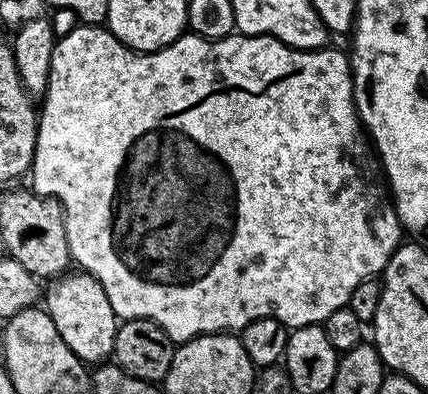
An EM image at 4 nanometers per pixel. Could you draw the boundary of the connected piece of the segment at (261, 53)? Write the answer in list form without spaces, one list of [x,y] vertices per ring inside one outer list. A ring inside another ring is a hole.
[[[78,25],[78,26],[77,26],[77,27],[76,27],[76,28],[74,28],[74,30],[73,30],[73,31],[71,31],[71,32],[70,32],[70,33],[66,33],[66,34],[65,34],[65,35],[62,35],[62,36],[59,36],[59,38],[57,38],[57,40],[56,40],[56,48],[55,48],[55,49],[54,49],[54,57],[53,57],[53,58],[52,58],[52,60],[51,60],[51,61],[50,61],[50,81],[49,81],[49,82],[48,82],[48,90],[47,90],[47,91],[45,91],[45,92],[44,92],[44,94],[43,94],[43,96],[42,96],[42,102],[44,102],[44,107],[43,107],[43,103],[42,103],[42,106],[41,106],[41,107],[40,107],[40,108],[39,108],[39,111],[38,111],[38,122],[37,122],[37,125],[36,125],[36,152],[35,152],[35,153],[34,153],[34,157],[33,157],[33,158],[32,158],[32,170],[31,170],[31,172],[30,172],[30,180],[31,180],[31,179],[32,179],[32,183],[30,183],[30,187],[31,187],[31,190],[33,190],[33,191],[35,191],[35,192],[36,192],[36,194],[37,194],[37,195],[39,195],[39,196],[41,196],[41,197],[47,197],[47,198],[49,198],[49,199],[55,199],[55,200],[56,200],[56,202],[57,202],[57,203],[59,203],[59,204],[60,204],[60,207],[61,207],[61,208],[62,208],[62,210],[63,210],[63,211],[64,211],[64,224],[65,224],[65,225],[66,225],[66,241],[67,241],[67,242],[68,242],[68,248],[69,248],[69,249],[70,249],[70,253],[71,253],[71,254],[72,254],[72,263],[73,263],[73,264],[75,264],[75,266],[77,266],[77,265],[78,265],[78,266],[80,266],[80,267],[77,267],[77,268],[79,268],[79,270],[80,270],[80,271],[81,271],[81,272],[84,272],[84,273],[87,273],[87,274],[90,274],[90,275],[93,275],[93,277],[94,277],[94,278],[95,278],[95,279],[96,279],[96,280],[98,280],[98,282],[100,282],[100,284],[101,284],[101,285],[102,285],[102,289],[106,289],[106,297],[110,297],[110,305],[111,305],[111,306],[112,306],[112,308],[113,308],[113,309],[114,309],[114,313],[115,313],[115,314],[116,314],[116,317],[117,317],[117,320],[120,320],[120,321],[123,321],[123,320],[127,320],[127,319],[149,319],[149,320],[150,320],[150,321],[152,321],[152,322],[156,322],[156,323],[157,323],[157,324],[158,324],[158,325],[159,325],[159,326],[160,326],[160,327],[161,327],[161,328],[162,328],[162,329],[163,329],[163,330],[164,330],[164,331],[165,331],[165,332],[166,332],[166,334],[168,334],[168,335],[169,335],[169,337],[170,337],[170,338],[171,338],[171,339],[172,339],[172,341],[173,341],[173,343],[174,343],[174,344],[176,344],[176,345],[179,345],[179,344],[181,344],[181,343],[185,343],[185,342],[186,342],[186,341],[187,341],[187,340],[188,340],[188,339],[194,339],[194,338],[196,338],[196,336],[198,336],[198,335],[214,335],[214,334],[217,334],[217,333],[236,333],[236,332],[239,332],[239,330],[240,330],[240,328],[241,328],[241,327],[245,327],[245,326],[246,326],[246,325],[250,325],[250,321],[258,321],[258,320],[259,320],[259,319],[261,319],[261,318],[262,318],[262,317],[274,317],[274,318],[275,318],[275,319],[277,319],[277,320],[278,320],[278,321],[282,321],[282,322],[283,322],[283,323],[285,323],[285,324],[286,324],[286,326],[288,326],[288,328],[289,328],[289,329],[291,329],[291,328],[294,328],[294,327],[305,327],[305,326],[306,326],[306,325],[310,325],[310,324],[311,324],[311,323],[318,323],[318,324],[323,324],[323,321],[324,321],[324,319],[325,319],[325,318],[326,318],[326,317],[330,317],[330,313],[334,313],[334,309],[342,309],[342,308],[343,308],[343,307],[347,307],[347,306],[349,306],[349,303],[350,303],[350,301],[351,301],[351,294],[352,294],[352,293],[354,293],[354,289],[356,289],[356,288],[358,288],[358,285],[359,285],[359,283],[360,283],[360,282],[364,282],[364,281],[366,281],[366,280],[367,280],[367,279],[375,279],[375,278],[377,278],[377,276],[379,276],[379,275],[380,275],[380,274],[381,274],[381,272],[383,272],[383,269],[384,269],[384,266],[385,266],[385,265],[387,265],[387,264],[388,264],[388,262],[389,262],[389,261],[390,261],[390,257],[391,257],[391,256],[392,256],[392,254],[394,254],[394,253],[395,253],[395,251],[396,251],[396,249],[397,249],[397,247],[399,247],[399,246],[401,246],[401,243],[402,243],[402,238],[401,238],[401,239],[400,239],[400,235],[401,235],[401,236],[402,236],[402,228],[401,228],[401,226],[400,226],[400,218],[399,218],[399,217],[397,217],[397,215],[396,215],[396,204],[395,204],[395,203],[393,203],[393,201],[392,201],[392,192],[391,192],[391,190],[390,190],[390,188],[389,188],[389,186],[388,186],[388,181],[387,181],[387,178],[386,178],[386,176],[385,176],[385,174],[384,174],[384,168],[383,168],[383,166],[382,166],[382,164],[381,164],[381,162],[380,162],[380,160],[379,160],[379,158],[378,158],[378,156],[377,156],[377,154],[376,154],[376,152],[375,152],[375,150],[374,150],[374,147],[373,147],[373,144],[372,144],[372,143],[371,143],[371,142],[370,142],[370,139],[369,139],[369,136],[368,136],[368,135],[367,135],[367,134],[366,134],[366,132],[365,132],[365,129],[364,129],[364,125],[363,125],[363,123],[361,123],[361,122],[360,122],[360,115],[359,115],[359,114],[358,114],[358,113],[357,113],[357,111],[356,111],[356,94],[354,94],[354,92],[353,92],[353,91],[352,91],[352,65],[351,65],[351,62],[350,62],[350,59],[349,59],[349,56],[348,56],[348,55],[347,55],[347,54],[345,54],[345,52],[344,52],[344,55],[343,55],[343,53],[342,53],[342,52],[340,52],[340,51],[332,51],[332,50],[333,50],[333,49],[321,49],[321,50],[319,50],[319,51],[303,51],[303,50],[302,50],[302,49],[298,49],[298,48],[297,48],[297,47],[291,47],[291,46],[290,46],[290,45],[286,45],[286,44],[285,44],[285,43],[283,43],[283,42],[282,42],[282,41],[278,41],[278,40],[277,40],[277,39],[276,39],[276,38],[274,38],[274,36],[272,36],[272,35],[241,35],[241,34],[239,34],[239,33],[233,33],[233,34],[231,34],[231,35],[228,35],[228,36],[227,36],[227,37],[225,37],[225,38],[224,38],[224,39],[204,39],[204,38],[203,38],[203,37],[201,37],[201,36],[200,36],[200,35],[194,35],[194,34],[191,34],[191,33],[185,33],[185,34],[183,34],[183,35],[181,35],[181,36],[180,36],[180,38],[178,38],[178,39],[176,39],[176,40],[175,40],[175,41],[173,41],[173,42],[172,42],[172,43],[171,43],[171,44],[170,44],[170,45],[166,45],[166,46],[165,46],[165,47],[163,47],[163,48],[162,48],[162,49],[161,49],[161,50],[160,50],[160,51],[146,51],[146,52],[143,52],[143,53],[141,53],[141,52],[138,52],[138,51],[134,51],[134,50],[132,50],[132,48],[130,48],[130,47],[128,47],[128,46],[127,46],[127,45],[125,45],[125,44],[124,44],[124,43],[123,43],[123,41],[121,41],[121,39],[119,39],[119,38],[118,38],[118,37],[114,37],[114,36],[113,36],[113,35],[112,35],[112,32],[111,32],[111,31],[109,31],[109,30],[108,30],[108,28],[107,28],[107,26],[104,26],[104,25]]]

